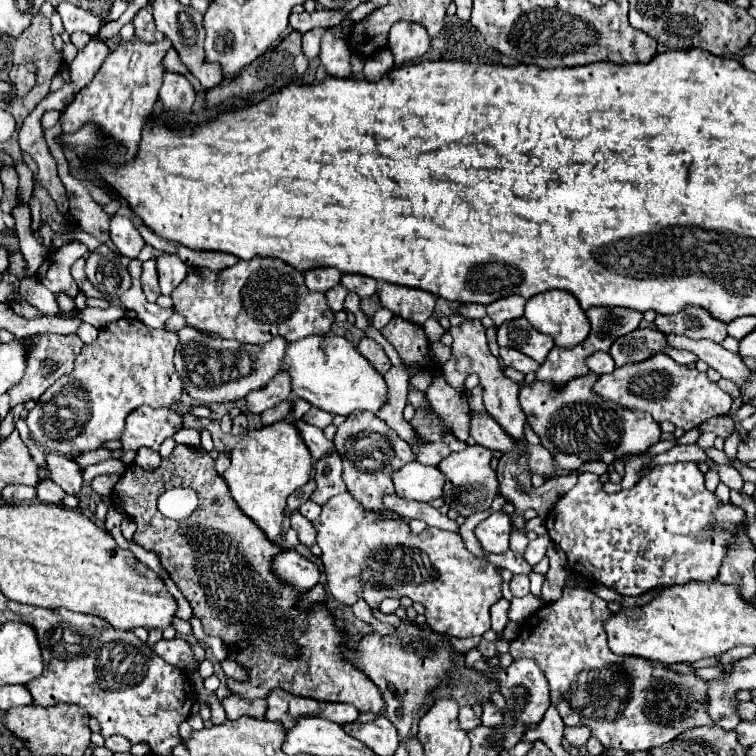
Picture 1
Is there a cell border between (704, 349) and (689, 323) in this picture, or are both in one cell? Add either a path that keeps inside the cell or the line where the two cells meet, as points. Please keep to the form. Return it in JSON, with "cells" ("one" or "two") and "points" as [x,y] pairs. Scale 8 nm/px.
{"cells":"two","points":[[667,335],[677,334],[687,336],[688,338],[694,340],[708,339],[717,343],[721,343]]}

